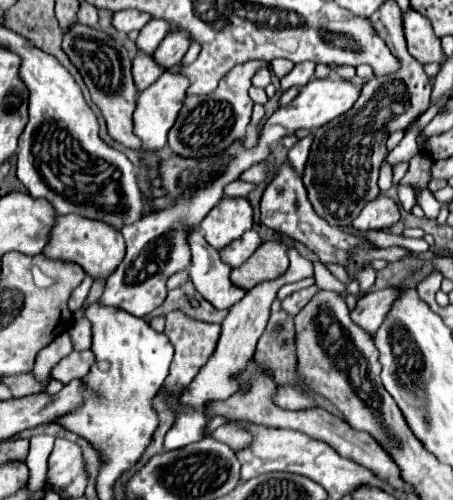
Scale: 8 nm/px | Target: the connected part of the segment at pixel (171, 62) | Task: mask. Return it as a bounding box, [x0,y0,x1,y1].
[152,32,190,68]

